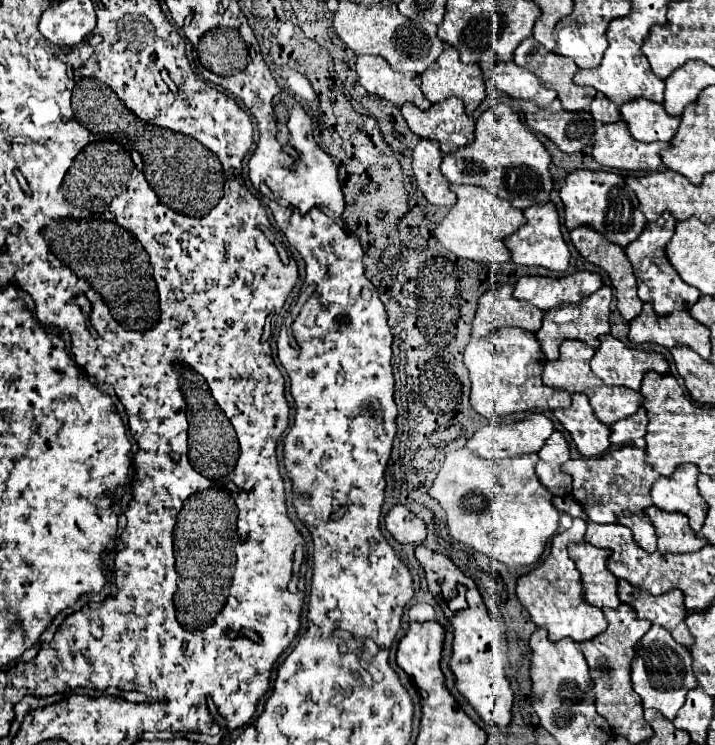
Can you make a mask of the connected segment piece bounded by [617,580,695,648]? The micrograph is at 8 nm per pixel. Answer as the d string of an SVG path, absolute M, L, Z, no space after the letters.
M619 580L617 588L619 600L623 604L629 604L637 618L645 618L651 624L659 624L671 632L671 636L683 644L683 646L693 646L693 634L689 632L685 624L687 608L683 604L683 592L681 590L669 590L661 596L651 596L645 590L633 588L625 580Z

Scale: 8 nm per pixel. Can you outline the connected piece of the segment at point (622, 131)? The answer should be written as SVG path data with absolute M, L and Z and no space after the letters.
M623 120L605 124L595 130L593 142L593 160L601 166L615 170L645 170L655 172L661 166L659 150L669 144L661 142L637 142L629 136L629 128Z

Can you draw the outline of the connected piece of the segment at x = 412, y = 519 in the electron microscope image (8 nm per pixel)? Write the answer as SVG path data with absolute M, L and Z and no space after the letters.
M401 504L385 514L385 528L399 544L421 544L427 536L425 522Z

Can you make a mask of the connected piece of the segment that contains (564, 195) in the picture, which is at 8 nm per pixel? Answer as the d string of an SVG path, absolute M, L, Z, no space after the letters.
M575 170L565 178L565 184L559 190L561 202L565 206L565 226L567 230L587 226L595 232L601 232L605 240L627 248L637 236L641 236L647 220L639 212L637 196L631 188L625 186L623 178L613 172L591 172L591 170Z

